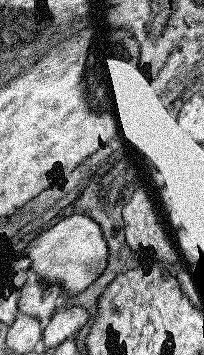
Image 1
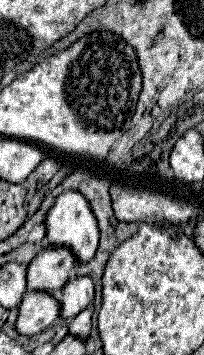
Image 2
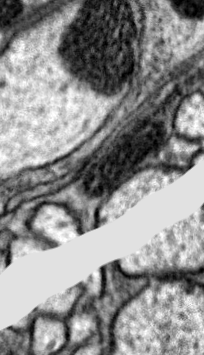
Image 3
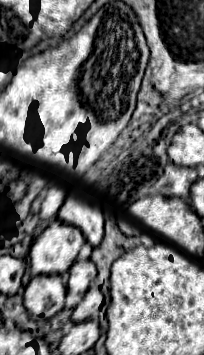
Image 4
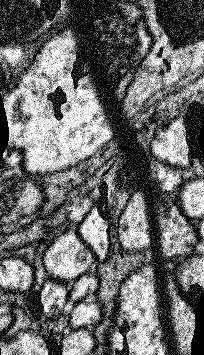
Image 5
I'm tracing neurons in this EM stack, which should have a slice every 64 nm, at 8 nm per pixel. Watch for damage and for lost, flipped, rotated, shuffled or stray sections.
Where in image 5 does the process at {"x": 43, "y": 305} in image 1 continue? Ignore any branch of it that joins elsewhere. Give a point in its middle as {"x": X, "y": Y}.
{"x": 67, "y": 259}

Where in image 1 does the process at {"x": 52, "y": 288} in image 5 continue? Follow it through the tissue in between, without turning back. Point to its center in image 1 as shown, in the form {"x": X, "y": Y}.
{"x": 22, "y": 336}

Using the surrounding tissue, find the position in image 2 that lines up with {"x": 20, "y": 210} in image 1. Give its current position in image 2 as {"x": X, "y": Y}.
{"x": 34, "y": 176}

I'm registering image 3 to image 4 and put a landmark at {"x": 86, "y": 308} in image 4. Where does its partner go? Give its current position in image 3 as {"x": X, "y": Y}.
{"x": 88, "y": 350}

